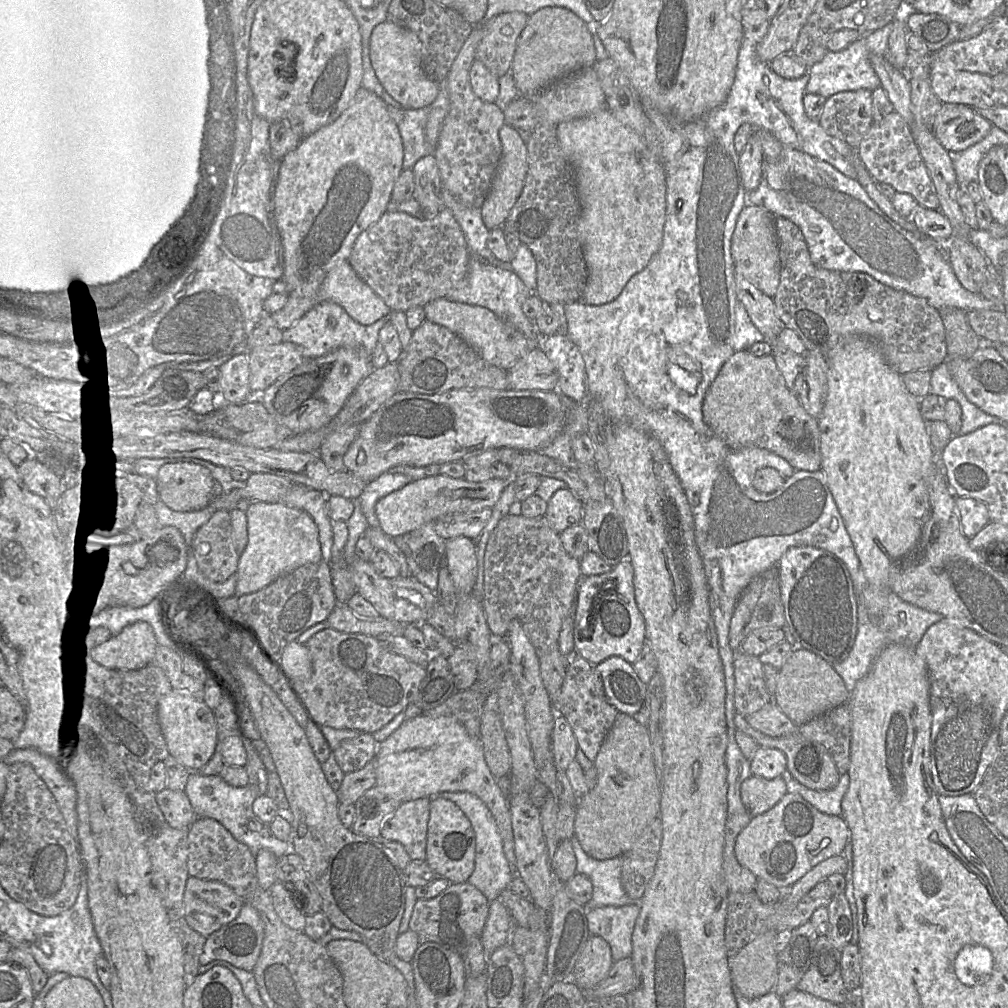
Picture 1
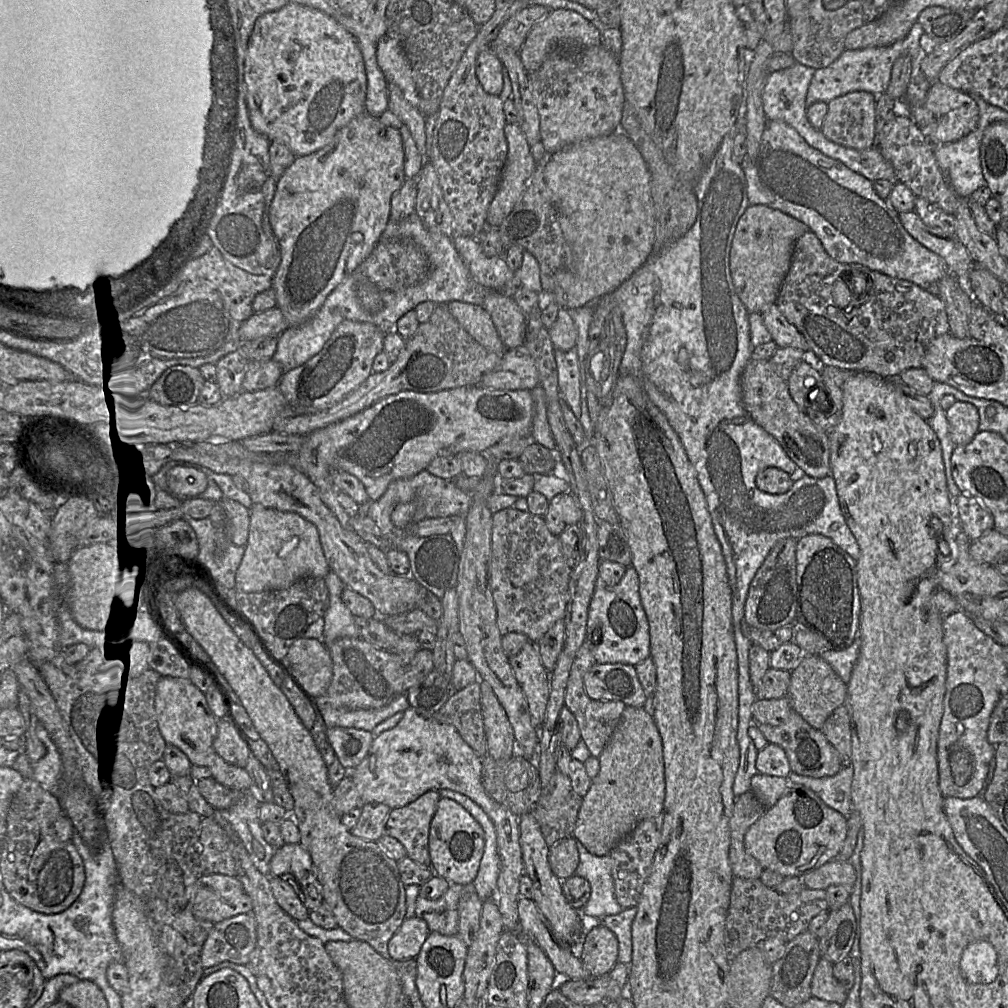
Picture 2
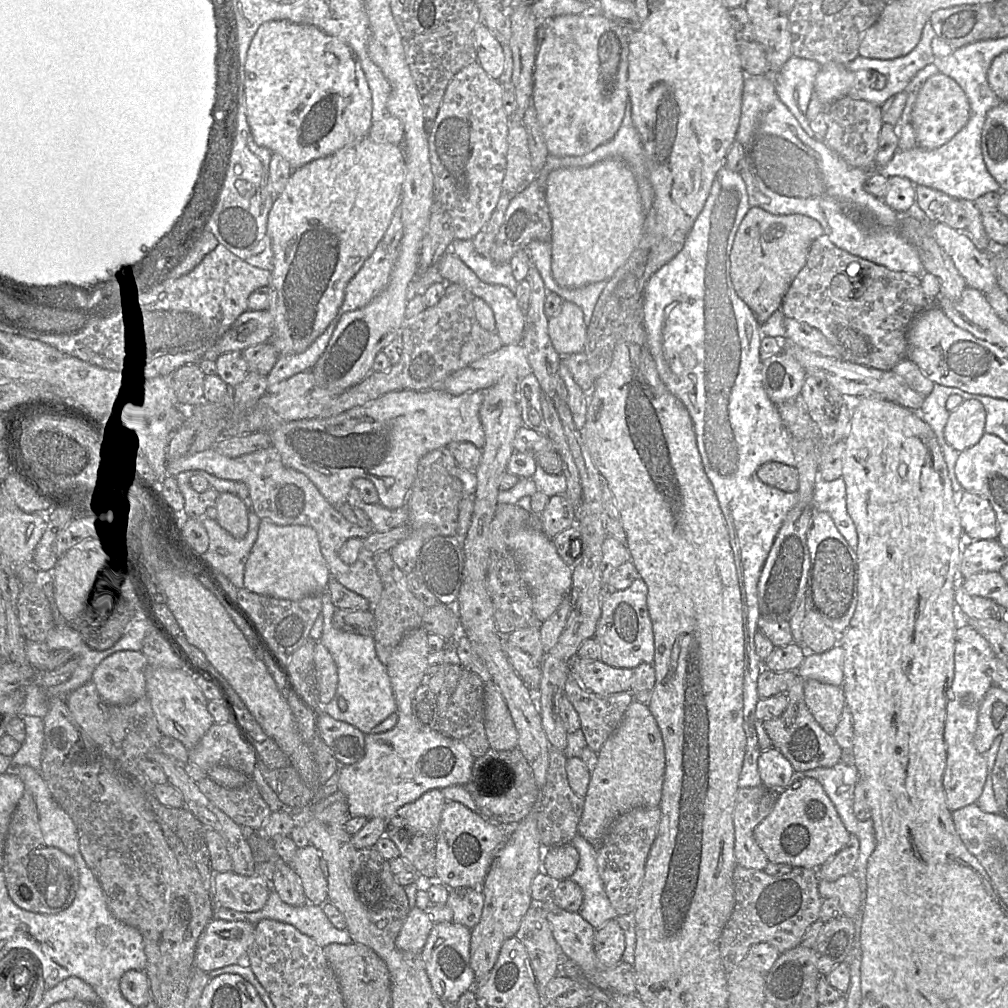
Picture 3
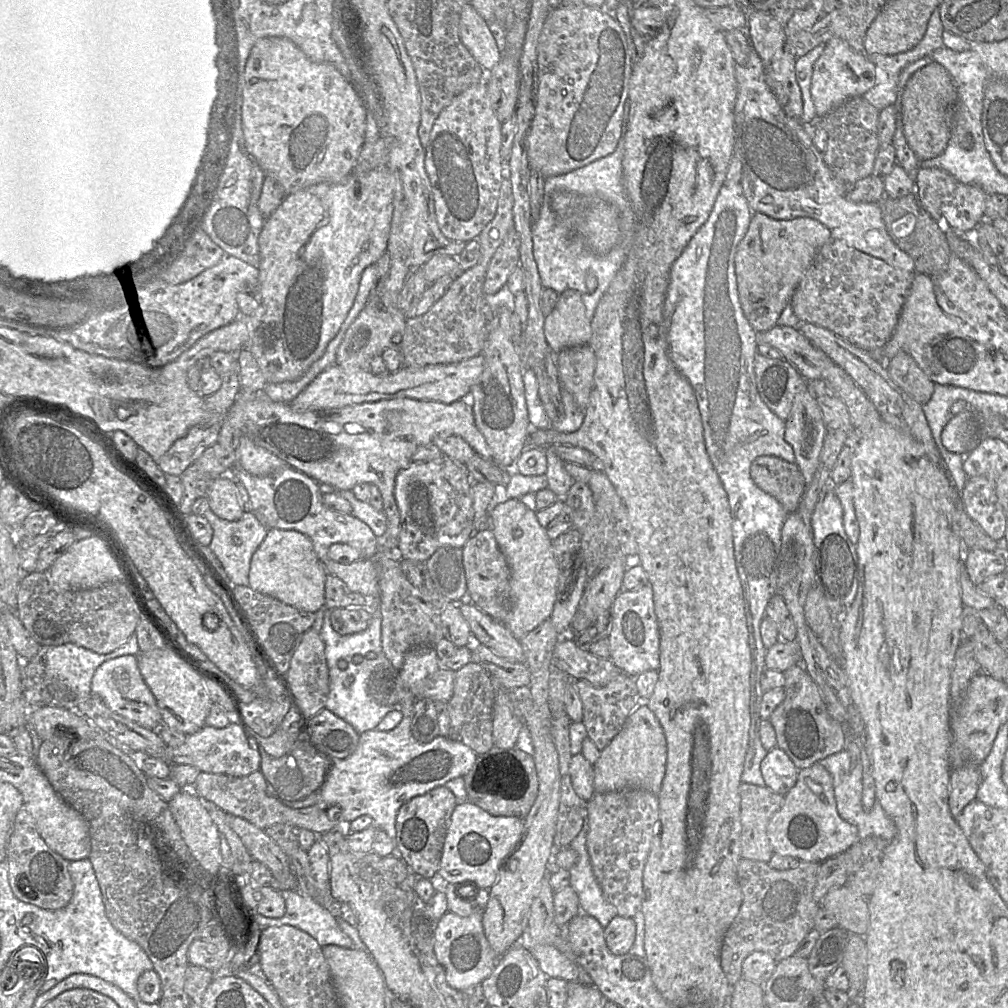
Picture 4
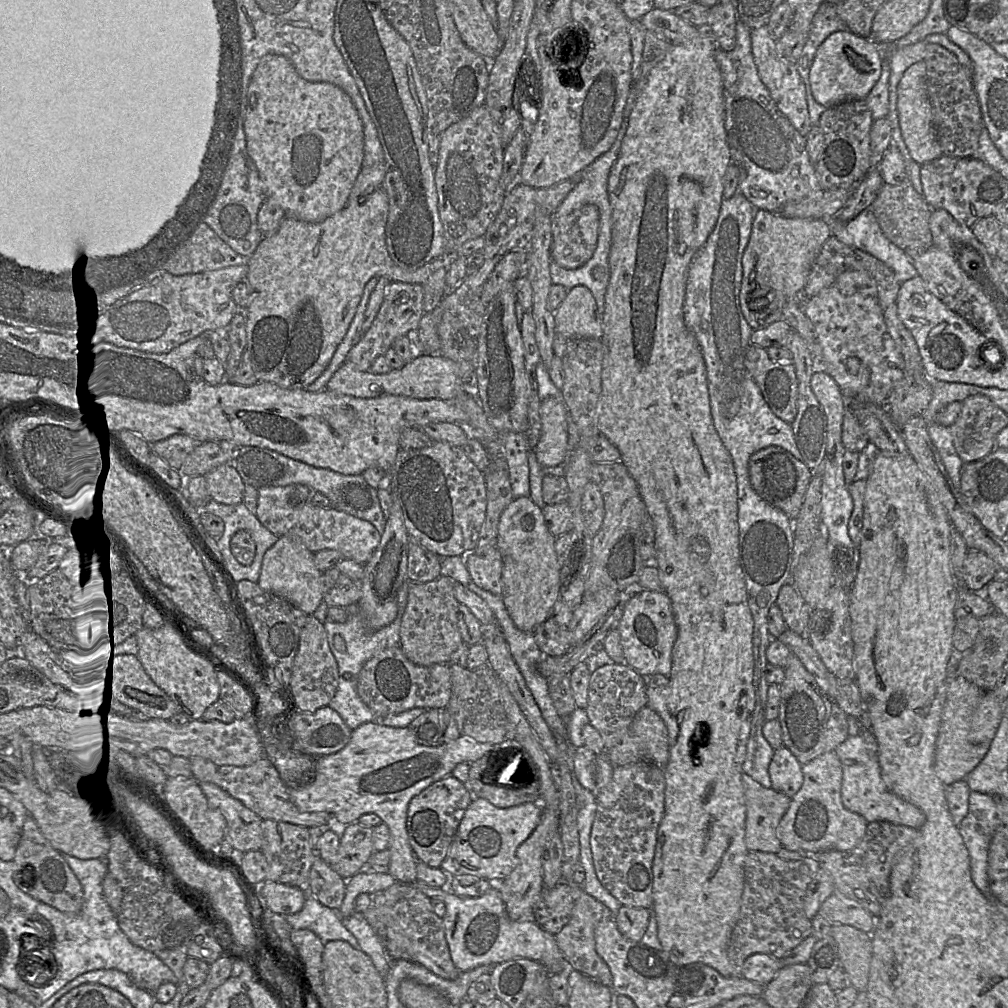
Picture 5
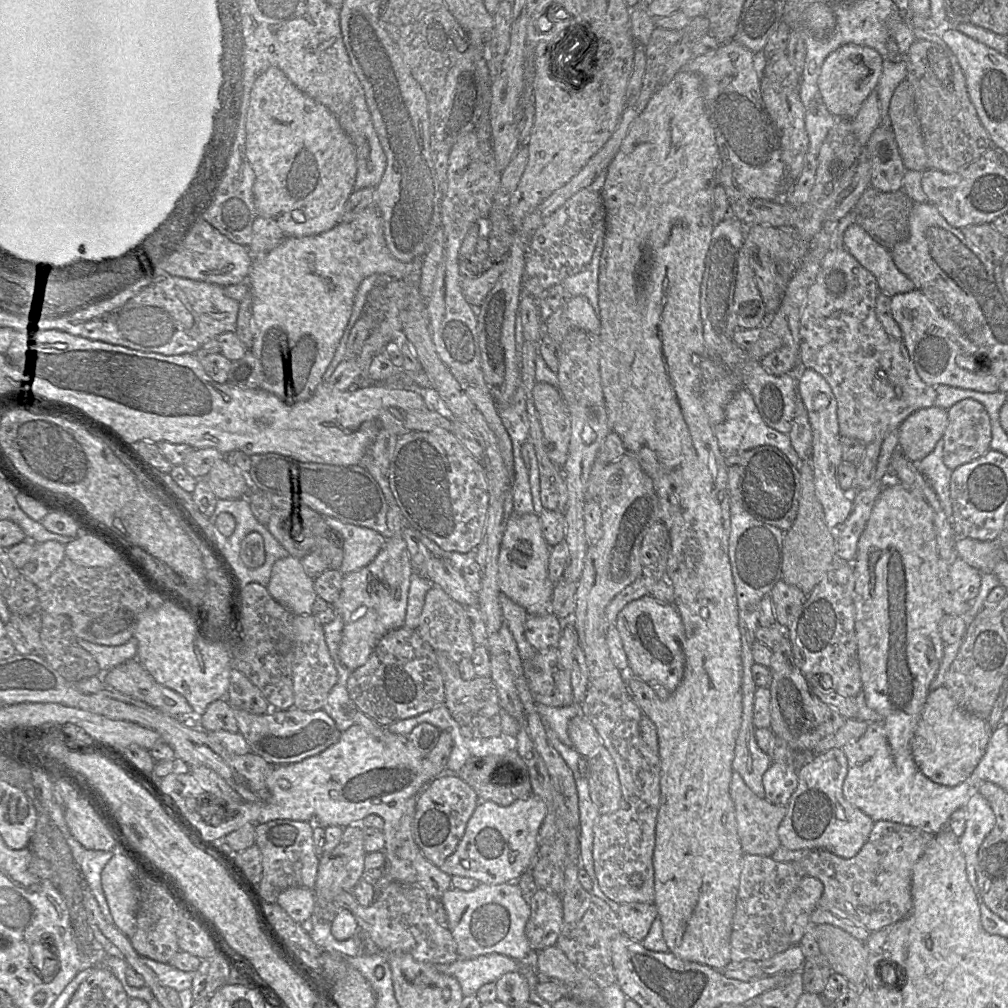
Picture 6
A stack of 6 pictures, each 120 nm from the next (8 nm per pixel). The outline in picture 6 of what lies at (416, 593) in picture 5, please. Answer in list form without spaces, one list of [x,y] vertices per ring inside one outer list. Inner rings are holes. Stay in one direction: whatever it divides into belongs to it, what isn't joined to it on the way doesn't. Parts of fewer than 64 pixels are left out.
[[[433,584],[425,596],[416,631],[434,651],[447,653],[456,663],[464,658],[472,658],[476,644],[469,628],[465,607],[437,585]]]

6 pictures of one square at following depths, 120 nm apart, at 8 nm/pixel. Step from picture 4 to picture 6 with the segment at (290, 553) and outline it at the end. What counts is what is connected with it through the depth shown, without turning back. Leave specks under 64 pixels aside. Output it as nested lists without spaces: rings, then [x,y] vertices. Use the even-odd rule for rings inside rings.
[[[288,555],[275,561],[266,588],[294,616],[312,614],[317,598],[314,579],[305,573],[300,559]]]

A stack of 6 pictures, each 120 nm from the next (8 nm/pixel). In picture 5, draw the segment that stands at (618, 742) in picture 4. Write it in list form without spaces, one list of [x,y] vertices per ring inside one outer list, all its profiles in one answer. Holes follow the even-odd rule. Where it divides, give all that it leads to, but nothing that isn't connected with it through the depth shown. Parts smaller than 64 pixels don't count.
[[[648,706],[642,707],[620,743],[606,750],[606,754],[613,767],[647,761],[664,770],[669,759],[669,743],[663,720]]]

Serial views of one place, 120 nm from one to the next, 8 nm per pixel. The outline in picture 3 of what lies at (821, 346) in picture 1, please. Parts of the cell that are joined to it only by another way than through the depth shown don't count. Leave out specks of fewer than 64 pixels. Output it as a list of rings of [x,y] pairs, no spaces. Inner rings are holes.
[[[822,235],[812,242],[809,248],[806,264],[789,286],[786,294],[783,297],[780,310],[784,313],[785,317],[806,323],[809,326],[819,330],[825,336],[828,342],[837,350],[840,359],[842,359],[843,361],[878,369],[881,371],[891,371],[897,363],[899,363],[903,359],[907,359],[905,357],[907,349],[907,332],[914,318],[928,308],[937,306],[936,299],[929,299],[924,294],[921,287],[920,277],[921,276],[915,276],[905,272],[892,271],[884,266],[875,264],[869,260],[850,254],[849,252],[835,246],[826,235]],[[839,274],[845,275],[851,283],[851,291],[849,293],[848,299],[839,298],[832,292],[831,281],[836,275]]]

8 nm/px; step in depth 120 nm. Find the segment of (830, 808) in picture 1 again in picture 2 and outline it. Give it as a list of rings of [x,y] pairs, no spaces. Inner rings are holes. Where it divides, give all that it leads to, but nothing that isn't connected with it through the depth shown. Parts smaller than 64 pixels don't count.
[[[844,765],[835,775],[814,778],[793,771],[788,775],[789,783],[801,784],[814,791],[829,807],[848,818],[852,813],[851,784],[852,765]]]

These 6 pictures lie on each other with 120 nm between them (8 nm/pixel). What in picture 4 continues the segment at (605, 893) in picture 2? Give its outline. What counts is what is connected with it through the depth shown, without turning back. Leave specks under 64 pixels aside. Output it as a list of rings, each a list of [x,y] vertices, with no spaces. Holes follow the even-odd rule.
[[[587,816],[581,831],[570,843],[570,847],[578,854],[577,863],[569,870],[570,885],[578,896],[582,913],[597,919],[605,929],[618,912],[606,899],[593,873],[586,844],[588,831]]]

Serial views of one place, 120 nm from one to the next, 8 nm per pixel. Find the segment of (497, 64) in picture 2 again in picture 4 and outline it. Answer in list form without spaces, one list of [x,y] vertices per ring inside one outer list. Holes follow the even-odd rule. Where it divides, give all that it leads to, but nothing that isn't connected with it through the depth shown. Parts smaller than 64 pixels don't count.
[[[470,3],[462,9],[459,24],[460,39],[478,64],[489,72],[501,59],[496,40],[488,23]]]

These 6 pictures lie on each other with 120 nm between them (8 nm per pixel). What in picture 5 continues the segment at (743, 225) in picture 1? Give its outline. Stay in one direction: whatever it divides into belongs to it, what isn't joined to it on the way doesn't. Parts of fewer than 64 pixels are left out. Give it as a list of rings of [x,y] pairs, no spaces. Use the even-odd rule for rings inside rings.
[[[765,210],[755,212],[749,241],[742,256],[739,293],[739,309],[752,332],[762,330],[782,319],[784,306],[802,294],[812,266],[831,235],[829,222],[826,220],[786,218],[779,213]]]

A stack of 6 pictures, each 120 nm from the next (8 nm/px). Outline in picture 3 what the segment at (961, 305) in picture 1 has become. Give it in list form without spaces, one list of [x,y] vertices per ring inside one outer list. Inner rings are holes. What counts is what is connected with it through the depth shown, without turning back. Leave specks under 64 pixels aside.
[[[772,74],[745,75],[741,116],[737,131],[736,140],[739,141],[744,148],[743,167],[740,169],[740,175],[746,184],[750,207],[759,207],[774,215],[801,214],[809,216],[821,224],[824,230],[824,235],[826,235],[835,246],[849,252],[850,254],[884,266],[892,271],[905,272],[915,276],[921,276],[925,273],[917,250],[898,233],[898,214],[887,206],[882,199],[876,198],[865,190],[864,186],[869,171],[849,165],[843,158],[832,151],[824,141],[816,139],[815,137],[810,137],[806,133],[797,119],[777,96]]]

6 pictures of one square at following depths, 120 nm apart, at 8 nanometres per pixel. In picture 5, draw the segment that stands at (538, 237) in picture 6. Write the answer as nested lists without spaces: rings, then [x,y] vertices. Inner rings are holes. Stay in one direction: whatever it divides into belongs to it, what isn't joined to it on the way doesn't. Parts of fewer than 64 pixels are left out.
[[[586,204],[558,220],[552,229],[551,261],[565,269],[585,264],[596,249],[599,219],[597,206]]]

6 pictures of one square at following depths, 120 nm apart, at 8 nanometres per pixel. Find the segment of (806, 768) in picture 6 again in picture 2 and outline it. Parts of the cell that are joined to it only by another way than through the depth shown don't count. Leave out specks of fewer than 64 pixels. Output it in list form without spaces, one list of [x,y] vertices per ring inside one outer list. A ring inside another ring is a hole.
[[[789,783],[784,794],[764,814],[754,822],[744,836],[746,851],[761,864],[763,869],[771,869],[782,876],[802,876],[826,862],[836,859],[847,836],[848,818],[826,805],[811,789],[795,783]]]

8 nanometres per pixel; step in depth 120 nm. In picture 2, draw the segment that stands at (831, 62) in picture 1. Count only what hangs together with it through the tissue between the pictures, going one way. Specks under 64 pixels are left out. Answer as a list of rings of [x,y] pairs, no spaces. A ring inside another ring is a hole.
[[[916,22],[904,39],[899,40],[893,43],[892,45],[882,47],[867,47],[855,50],[846,49],[829,66],[815,70],[815,73],[813,75],[813,78],[811,80],[806,95],[806,102],[805,102],[806,110],[809,106],[811,106],[815,102],[820,101],[828,104],[831,100],[850,92],[865,91],[870,92],[875,96],[878,96],[886,92],[891,81],[892,66],[898,57],[900,57],[901,55],[909,55],[911,56],[912,63],[914,64],[914,59],[918,58],[923,59],[927,55],[920,45],[920,38],[923,34],[925,34],[925,31],[922,25]]]

